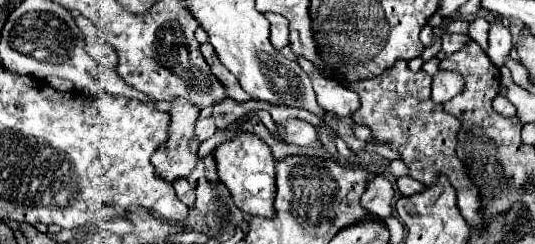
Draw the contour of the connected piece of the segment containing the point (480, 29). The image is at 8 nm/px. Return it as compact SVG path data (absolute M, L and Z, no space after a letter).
M476 17L476 19L470 21L470 25L468 25L468 35L470 35L470 39L476 41L482 49L486 49L486 41L488 41L486 33L488 33L488 21L486 21L484 17Z

